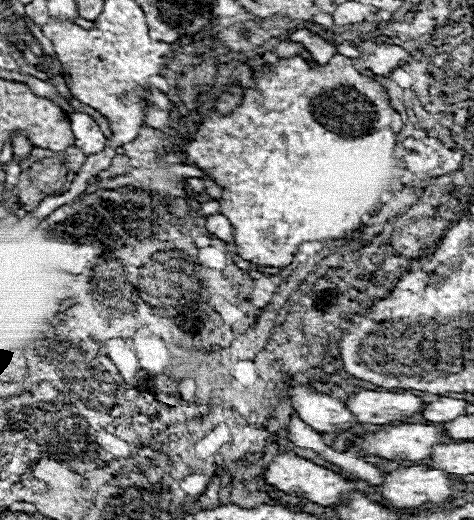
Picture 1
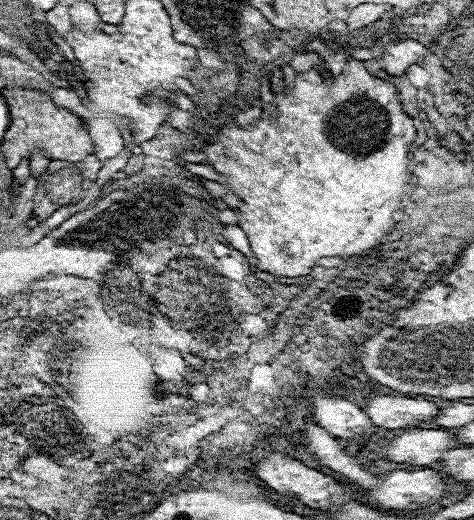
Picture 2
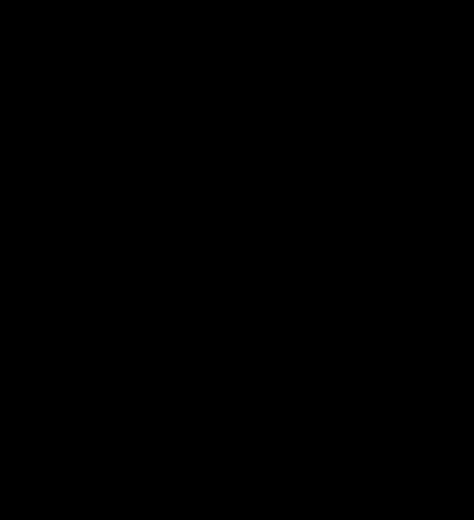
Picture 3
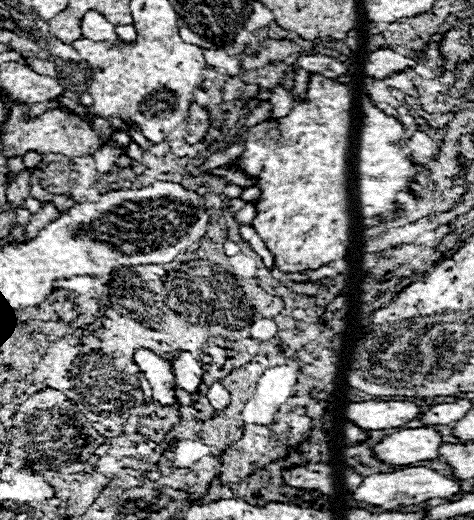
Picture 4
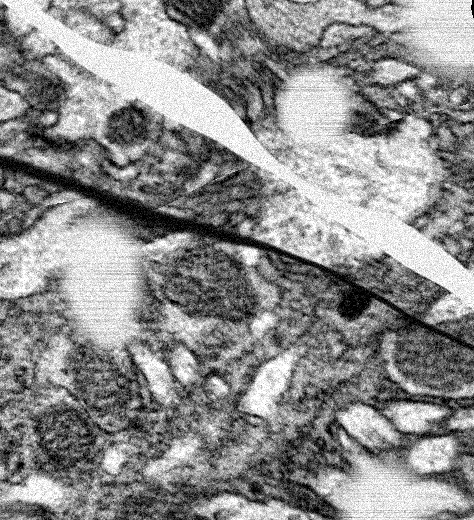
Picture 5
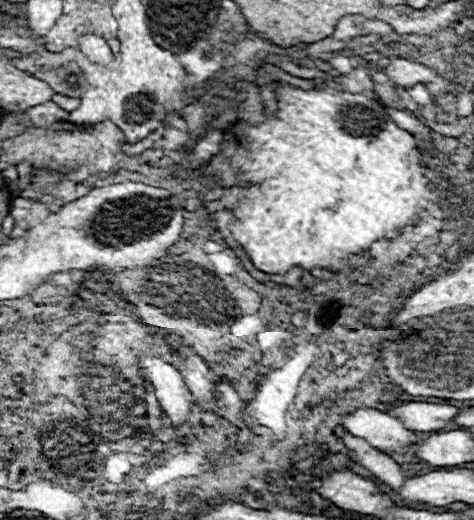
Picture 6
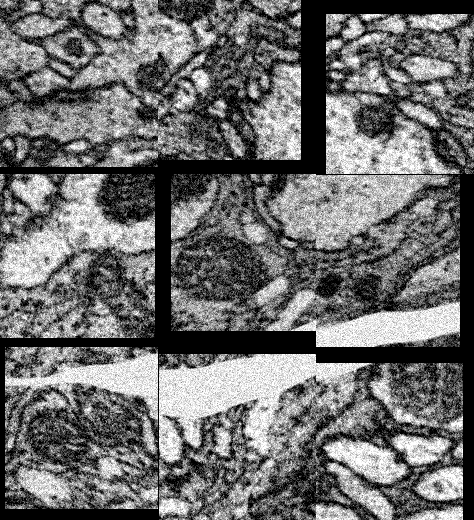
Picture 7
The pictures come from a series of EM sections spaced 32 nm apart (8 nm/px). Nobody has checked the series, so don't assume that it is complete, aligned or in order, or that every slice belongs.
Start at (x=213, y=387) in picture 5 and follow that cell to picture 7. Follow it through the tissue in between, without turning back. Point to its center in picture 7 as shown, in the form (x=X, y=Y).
(x=224, y=446)

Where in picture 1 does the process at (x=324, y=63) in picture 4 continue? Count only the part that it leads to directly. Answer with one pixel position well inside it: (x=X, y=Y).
(x=286, y=49)

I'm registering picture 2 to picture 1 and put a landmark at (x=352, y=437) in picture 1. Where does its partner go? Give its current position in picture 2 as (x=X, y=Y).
(x=364, y=441)

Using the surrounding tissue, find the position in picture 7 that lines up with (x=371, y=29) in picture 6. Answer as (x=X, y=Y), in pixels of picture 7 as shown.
(x=382, y=24)

